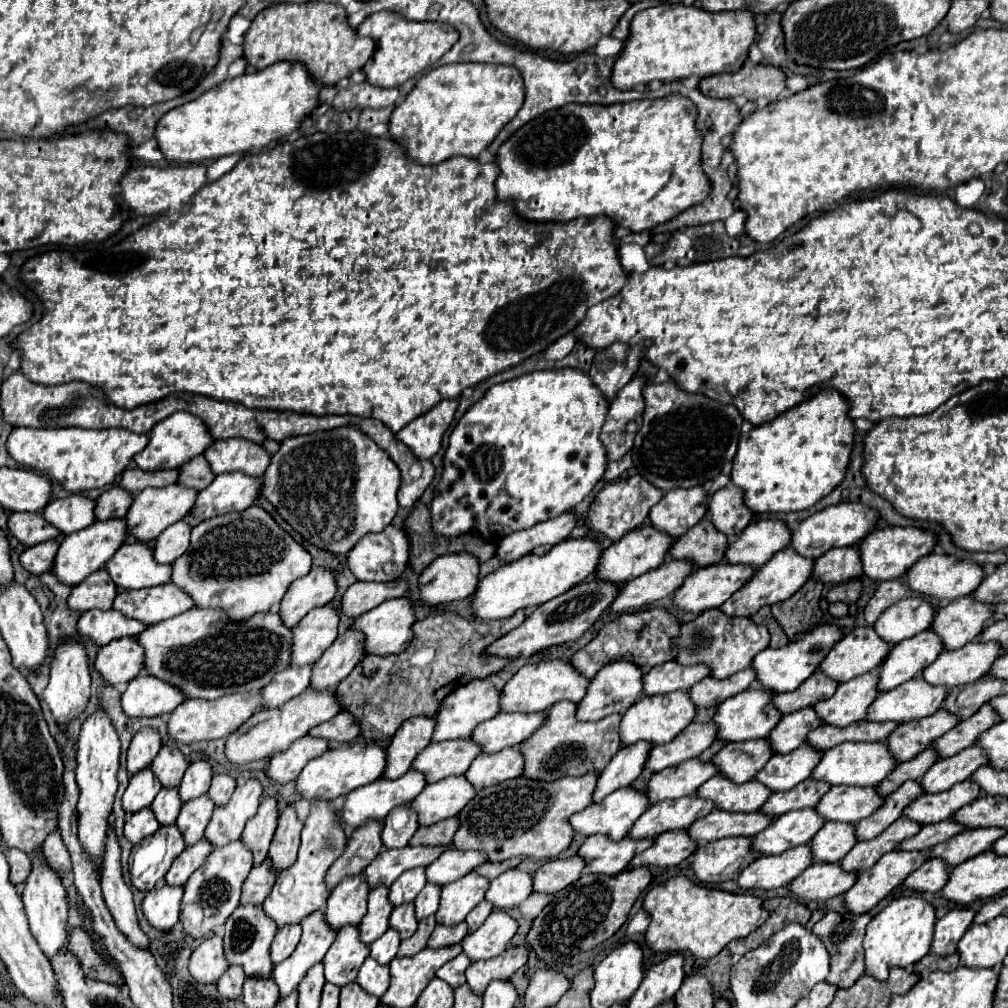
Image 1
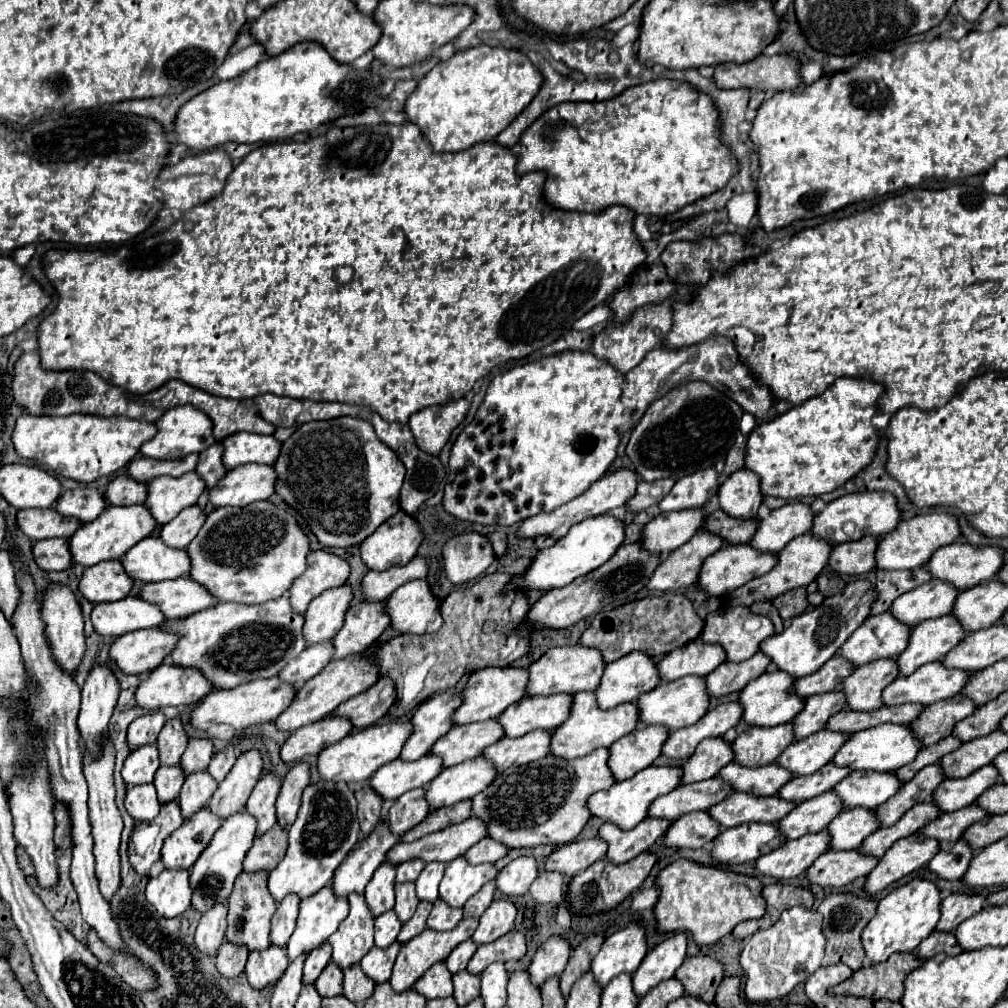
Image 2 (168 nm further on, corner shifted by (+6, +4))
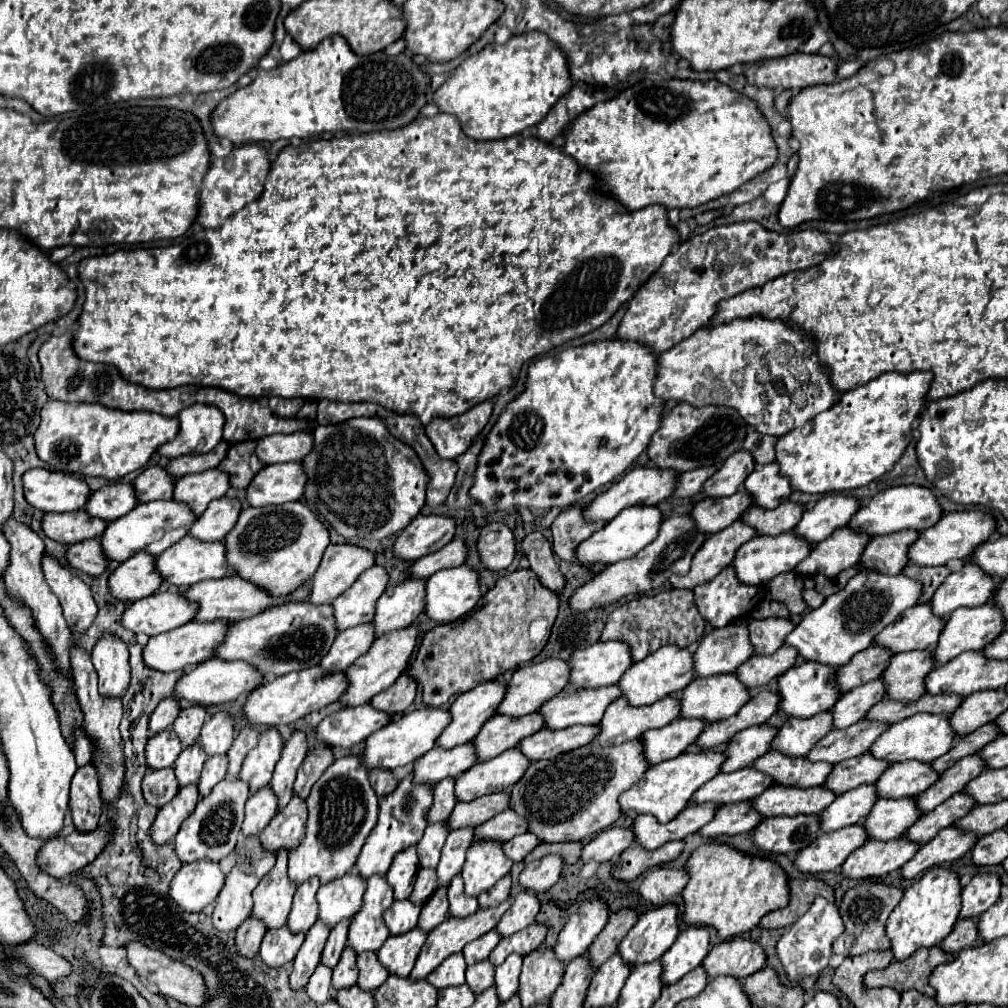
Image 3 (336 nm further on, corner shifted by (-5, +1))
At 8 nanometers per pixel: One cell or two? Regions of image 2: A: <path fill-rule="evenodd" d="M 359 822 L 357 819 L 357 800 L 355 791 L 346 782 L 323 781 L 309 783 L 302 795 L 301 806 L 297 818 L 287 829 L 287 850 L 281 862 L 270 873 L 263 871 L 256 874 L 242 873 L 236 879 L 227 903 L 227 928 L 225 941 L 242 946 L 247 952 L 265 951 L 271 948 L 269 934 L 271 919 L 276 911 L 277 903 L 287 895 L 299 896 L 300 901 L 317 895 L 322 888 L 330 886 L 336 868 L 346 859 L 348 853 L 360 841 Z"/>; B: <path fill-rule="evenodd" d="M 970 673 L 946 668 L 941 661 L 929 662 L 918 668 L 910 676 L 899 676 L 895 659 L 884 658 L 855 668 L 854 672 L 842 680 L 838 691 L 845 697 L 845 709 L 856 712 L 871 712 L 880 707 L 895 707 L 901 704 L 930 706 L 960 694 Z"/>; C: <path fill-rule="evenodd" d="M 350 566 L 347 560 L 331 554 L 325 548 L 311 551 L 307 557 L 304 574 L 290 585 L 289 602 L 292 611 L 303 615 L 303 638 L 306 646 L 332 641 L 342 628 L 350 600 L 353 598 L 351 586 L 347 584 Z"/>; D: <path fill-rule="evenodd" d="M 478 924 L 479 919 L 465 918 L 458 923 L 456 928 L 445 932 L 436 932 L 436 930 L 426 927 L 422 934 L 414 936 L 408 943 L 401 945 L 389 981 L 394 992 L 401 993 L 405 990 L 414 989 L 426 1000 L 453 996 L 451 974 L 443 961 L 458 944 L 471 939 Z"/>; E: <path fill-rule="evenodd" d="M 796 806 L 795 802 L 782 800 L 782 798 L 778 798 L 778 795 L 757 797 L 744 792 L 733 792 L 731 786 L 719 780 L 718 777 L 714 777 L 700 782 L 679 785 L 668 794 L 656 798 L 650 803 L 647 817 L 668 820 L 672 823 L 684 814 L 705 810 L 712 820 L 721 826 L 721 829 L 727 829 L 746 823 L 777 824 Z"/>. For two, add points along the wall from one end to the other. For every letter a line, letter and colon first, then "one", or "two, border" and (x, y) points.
A: two, border (267, 873), (266, 886), (276, 903)
B: two, border (898, 676), (881, 692), (883, 706)
C: two, border (346, 583), (344, 582), (337, 587), (328, 587), (321, 591), (309, 602), (303, 615)
D: two, border (442, 962), (437, 961), (434, 963), (413, 984), (413, 988)
E: two, border (733, 792), (719, 801), (705, 810)

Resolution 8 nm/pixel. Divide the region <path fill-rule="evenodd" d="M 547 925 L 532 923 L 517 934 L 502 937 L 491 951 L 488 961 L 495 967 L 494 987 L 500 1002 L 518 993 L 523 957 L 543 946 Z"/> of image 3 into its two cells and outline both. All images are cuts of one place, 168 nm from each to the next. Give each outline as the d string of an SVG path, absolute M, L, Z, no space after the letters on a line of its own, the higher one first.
M534 922L517 934L502 937L499 944L491 951L488 961L490 961L494 967L497 967L511 954L525 957L529 955L531 951L534 951L534 949L539 949L543 946L543 941L547 933L547 925Z
M511 954L501 965L495 967L494 987L500 1002L507 1001L518 993L523 957Z

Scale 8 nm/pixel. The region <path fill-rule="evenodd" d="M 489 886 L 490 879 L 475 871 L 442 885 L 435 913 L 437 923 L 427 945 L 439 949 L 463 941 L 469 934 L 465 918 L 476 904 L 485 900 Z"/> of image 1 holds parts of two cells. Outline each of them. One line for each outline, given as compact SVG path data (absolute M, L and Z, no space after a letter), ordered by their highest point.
M475 871L442 885L439 907L435 913L437 923L455 926L465 921L476 904L485 900L489 886L490 879Z
M465 921L455 924L455 926L436 923L436 927L434 927L427 945L431 946L431 948L439 949L457 944L463 941L463 938L469 934L468 930L469 928L467 928Z

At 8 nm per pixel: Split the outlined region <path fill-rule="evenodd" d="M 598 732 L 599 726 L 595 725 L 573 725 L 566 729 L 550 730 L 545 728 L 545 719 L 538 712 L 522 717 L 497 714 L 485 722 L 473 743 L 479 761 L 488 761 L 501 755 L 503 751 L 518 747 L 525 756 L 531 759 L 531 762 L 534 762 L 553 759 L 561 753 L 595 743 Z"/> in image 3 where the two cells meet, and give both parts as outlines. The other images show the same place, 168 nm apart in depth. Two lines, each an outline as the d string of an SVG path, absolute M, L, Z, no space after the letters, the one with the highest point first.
M529 713L522 717L495 715L485 722L473 740L479 761L488 761L503 751L518 747L522 739L545 728L541 713Z
M573 725L556 730L544 728L522 739L518 749L531 762L549 760L561 753L595 743L598 732L599 726L595 725Z

